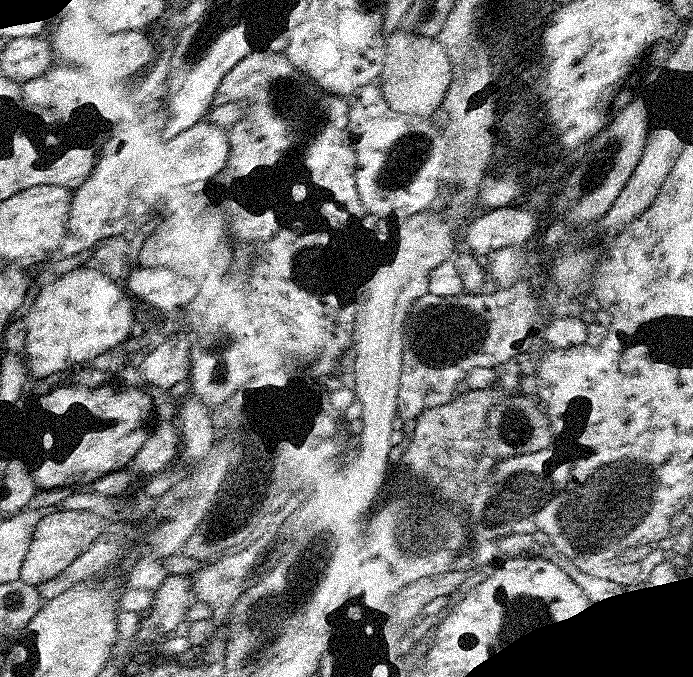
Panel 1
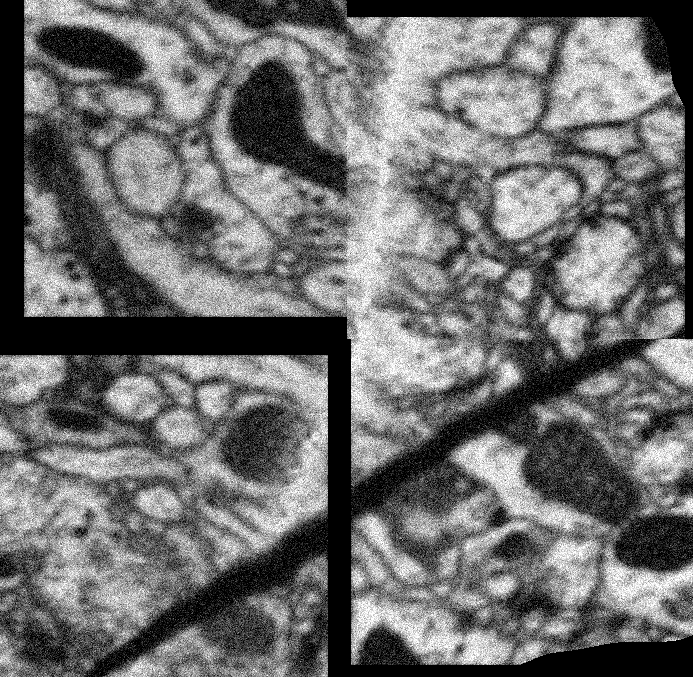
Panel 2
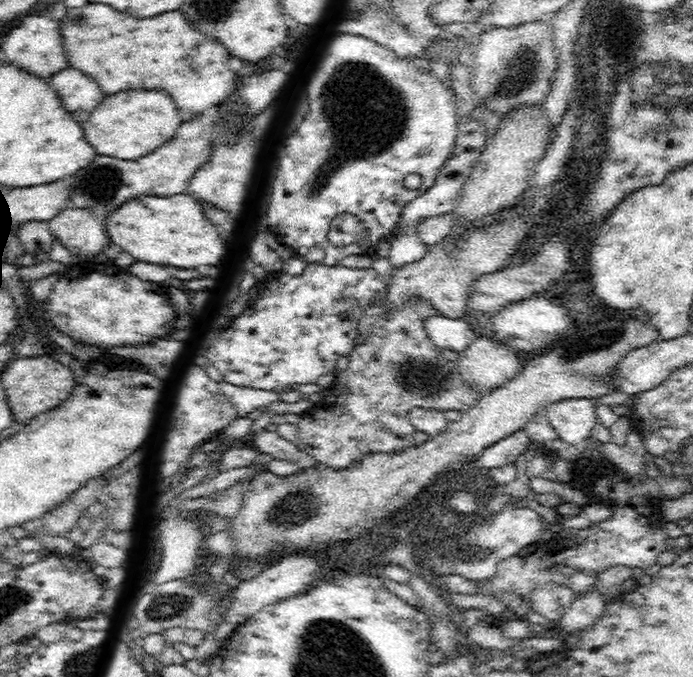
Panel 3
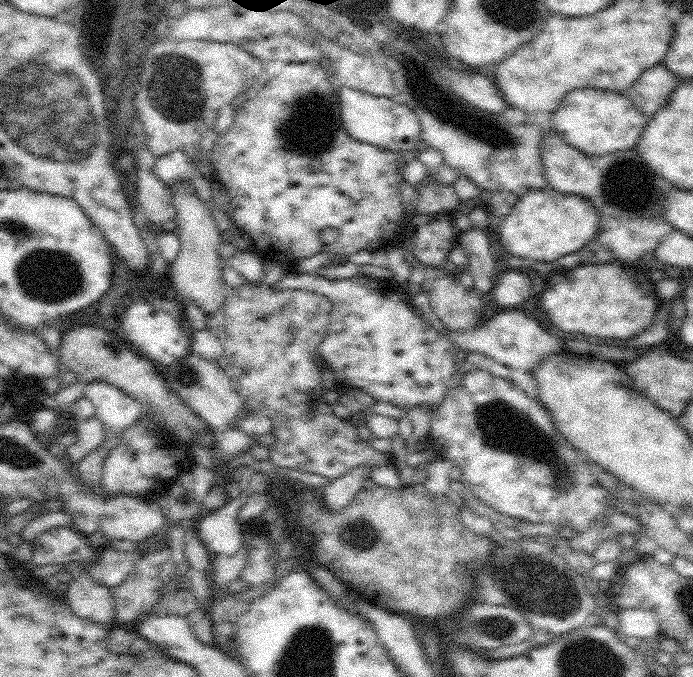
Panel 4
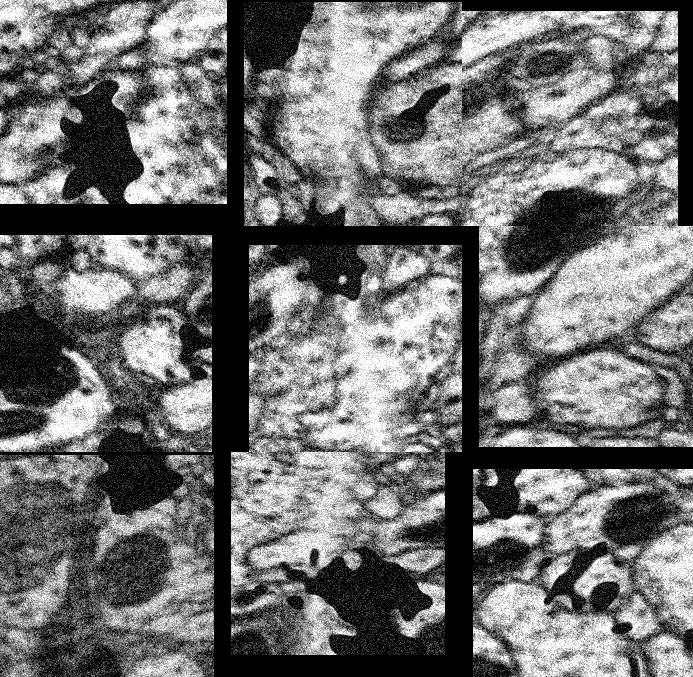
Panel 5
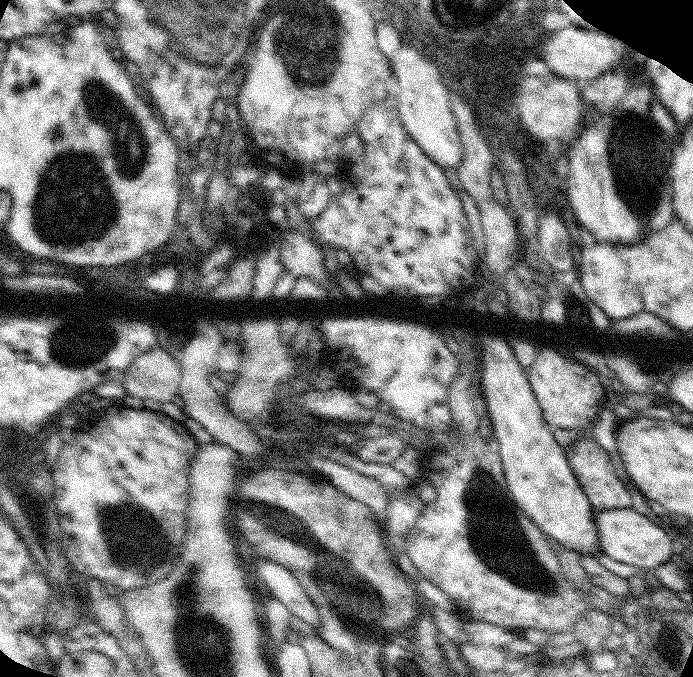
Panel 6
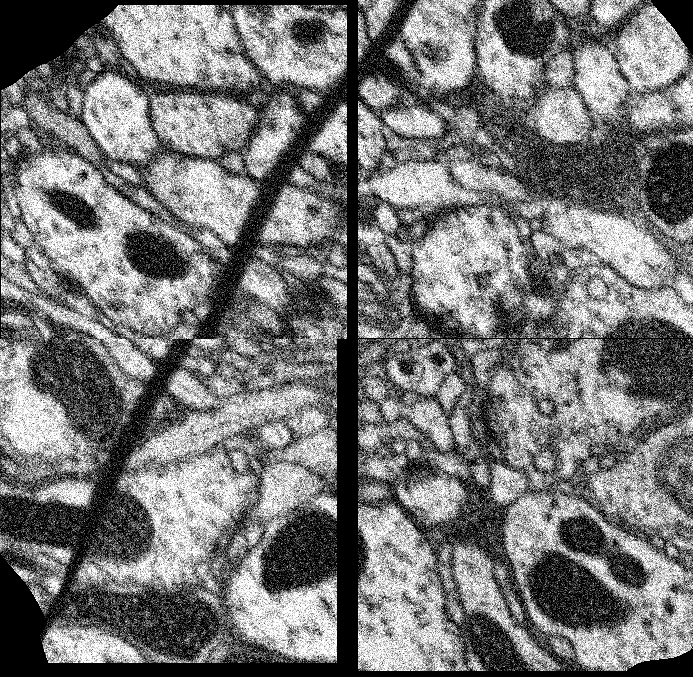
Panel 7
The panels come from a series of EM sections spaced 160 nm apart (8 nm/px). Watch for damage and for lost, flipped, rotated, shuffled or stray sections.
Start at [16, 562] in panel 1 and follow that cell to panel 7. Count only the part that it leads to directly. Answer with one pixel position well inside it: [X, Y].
[115, 108]

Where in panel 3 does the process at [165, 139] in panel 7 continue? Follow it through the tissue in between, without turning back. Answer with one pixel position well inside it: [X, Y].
[33, 386]

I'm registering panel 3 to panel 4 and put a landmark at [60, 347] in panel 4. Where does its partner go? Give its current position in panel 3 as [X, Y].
[640, 357]

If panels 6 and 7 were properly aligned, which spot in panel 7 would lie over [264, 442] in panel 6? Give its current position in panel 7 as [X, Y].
[211, 396]

